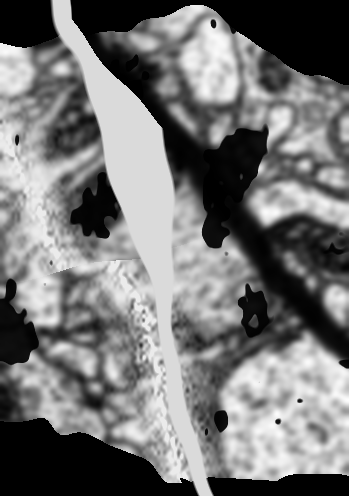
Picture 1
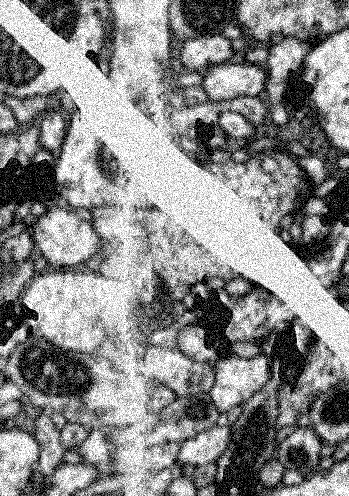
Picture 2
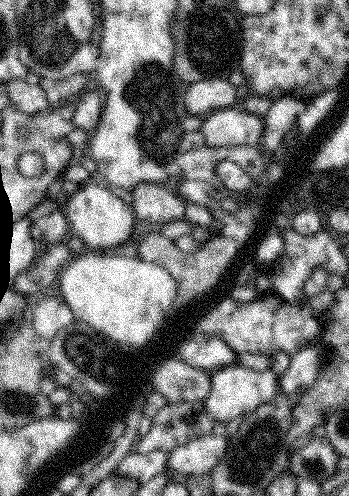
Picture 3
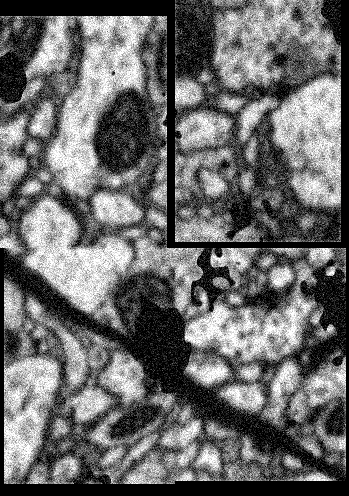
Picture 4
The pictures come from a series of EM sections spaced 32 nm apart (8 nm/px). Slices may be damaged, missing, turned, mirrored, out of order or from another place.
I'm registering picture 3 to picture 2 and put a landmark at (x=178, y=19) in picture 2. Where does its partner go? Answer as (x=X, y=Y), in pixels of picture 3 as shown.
(x=185, y=63)

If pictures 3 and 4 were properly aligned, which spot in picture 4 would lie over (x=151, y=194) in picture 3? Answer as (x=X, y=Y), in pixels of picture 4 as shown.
(x=107, y=200)

